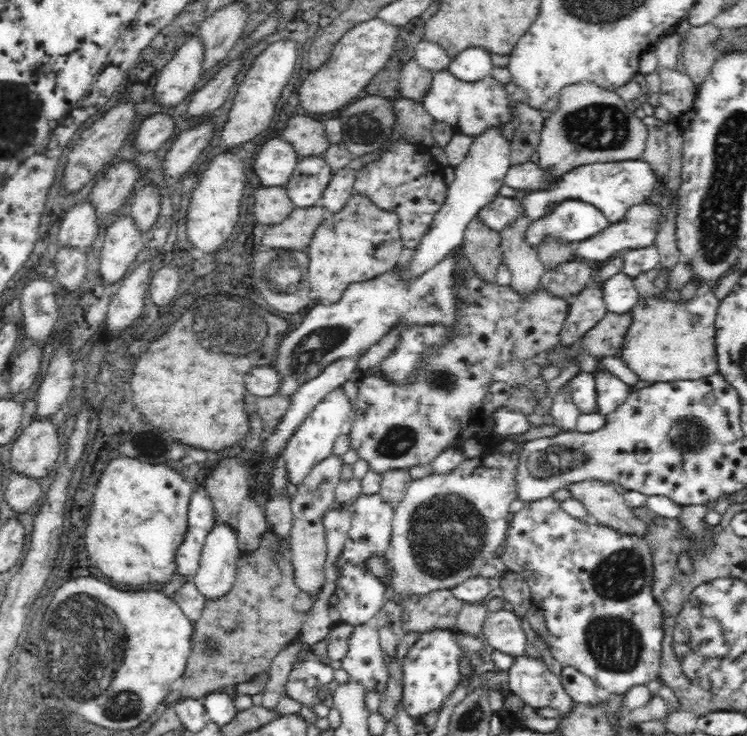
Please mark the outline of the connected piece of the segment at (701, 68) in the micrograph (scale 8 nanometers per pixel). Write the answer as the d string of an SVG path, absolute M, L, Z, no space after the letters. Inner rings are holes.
M708 24L702 26L690 26L685 38L682 38L682 64L684 64L684 72L693 80L697 90L704 84L704 80L710 76L712 67L717 58L713 54L712 40L720 36L720 30Z

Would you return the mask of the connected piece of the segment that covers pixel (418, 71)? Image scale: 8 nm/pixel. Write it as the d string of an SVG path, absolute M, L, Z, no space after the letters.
M410 56L399 67L397 83L404 97L418 98L425 93L432 80L433 71L418 66L416 59Z

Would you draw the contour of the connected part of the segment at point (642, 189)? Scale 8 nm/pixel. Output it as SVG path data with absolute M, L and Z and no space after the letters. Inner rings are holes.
M642 159L616 162L591 162L572 167L550 188L532 192L526 199L526 211L532 220L543 215L550 206L566 200L578 200L595 206L610 223L623 217L627 206L645 201L654 195L660 186L660 178Z

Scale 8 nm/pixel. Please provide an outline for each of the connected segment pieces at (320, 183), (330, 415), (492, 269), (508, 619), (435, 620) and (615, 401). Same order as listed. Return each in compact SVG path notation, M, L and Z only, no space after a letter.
M319 155L299 157L290 178L283 186L294 207L318 204L332 176L332 168Z
M332 387L327 393L323 394L318 402L308 411L304 418L297 424L294 434L286 440L282 448L281 456L286 461L286 471L290 483L299 485L306 478L312 466L331 456L334 443L338 436L342 436L344 426L348 426L350 416L352 416L352 400L346 394L343 387Z
M472 219L463 234L464 254L473 266L476 276L487 286L498 285L498 270L502 266L499 234Z
M500 609L489 611L486 618L488 644L502 649L509 656L526 652L528 636L522 629L522 616L514 611Z
M450 589L436 590L432 593L420 597L416 603L413 603L405 612L404 630L426 632L432 627L452 627L462 606L463 601L458 600L452 595Z
M611 374L595 376L595 413L606 416L624 402L631 387Z

